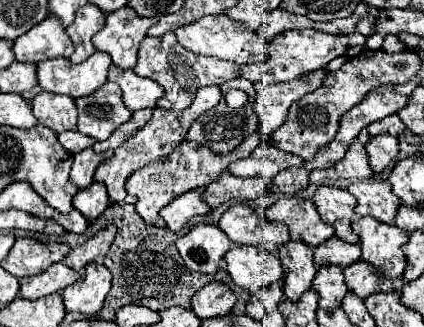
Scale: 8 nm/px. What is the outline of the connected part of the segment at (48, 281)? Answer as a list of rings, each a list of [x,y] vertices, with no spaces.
[[[64,262],[52,264],[48,270],[36,274],[36,276],[26,276],[20,280],[20,296],[26,300],[38,300],[42,296],[54,294],[62,288],[66,288],[66,284],[74,284],[78,282],[82,276],[68,268]]]

